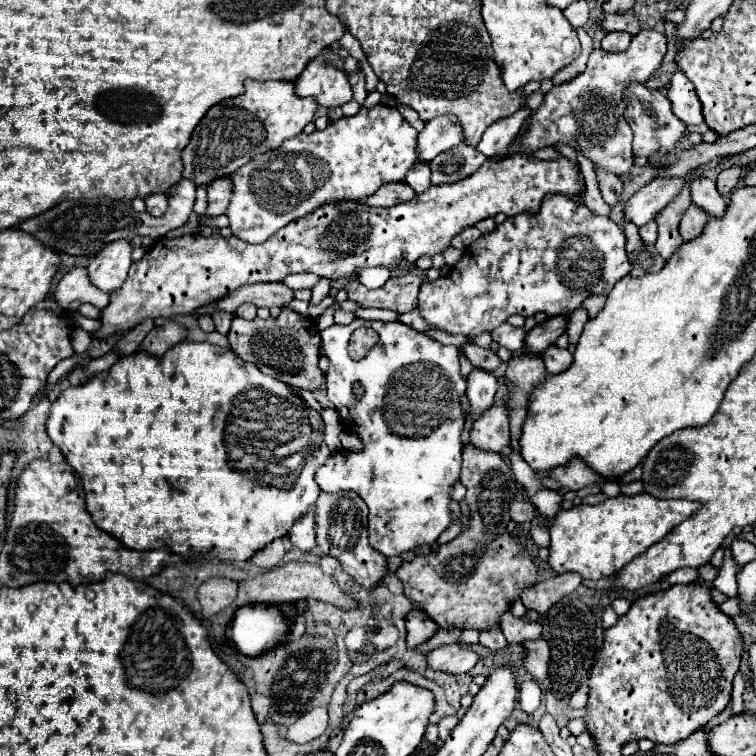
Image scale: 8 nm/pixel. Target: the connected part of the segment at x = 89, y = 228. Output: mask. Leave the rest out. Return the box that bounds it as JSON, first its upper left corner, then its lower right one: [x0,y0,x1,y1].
[16,180,196,256]

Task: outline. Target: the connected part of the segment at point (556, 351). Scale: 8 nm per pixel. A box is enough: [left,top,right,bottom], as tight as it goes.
[542,346,572,374]

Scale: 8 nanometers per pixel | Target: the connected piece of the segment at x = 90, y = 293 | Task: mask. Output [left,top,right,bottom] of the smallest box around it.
[54,268,110,312]

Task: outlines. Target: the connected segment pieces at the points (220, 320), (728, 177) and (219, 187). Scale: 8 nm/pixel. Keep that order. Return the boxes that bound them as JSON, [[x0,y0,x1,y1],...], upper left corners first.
[[214,312,232,334],[716,166,742,196],[204,178,232,218]]

